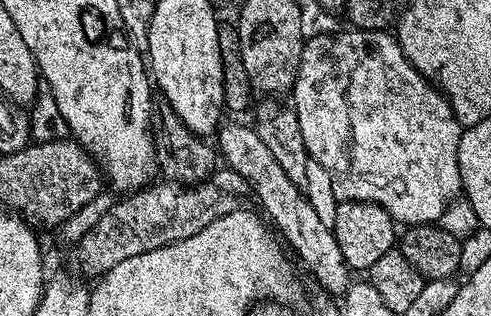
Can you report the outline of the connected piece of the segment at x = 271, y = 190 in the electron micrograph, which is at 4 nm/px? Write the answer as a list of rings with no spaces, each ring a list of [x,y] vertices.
[[[223,124],[216,133],[216,138],[218,137],[216,149],[221,160],[222,157],[226,160],[223,161],[225,168],[245,177],[256,201],[258,197],[259,203],[266,208],[265,216],[284,238],[285,244],[291,250],[296,249],[303,261],[308,263],[309,269],[323,288],[322,291],[334,297],[343,296],[352,280],[352,271],[347,267],[344,255],[341,254],[333,228],[321,222],[305,192],[299,185],[292,183],[288,175],[284,175],[280,163],[276,163],[272,151],[268,151],[268,147],[264,144],[264,139],[260,139],[257,128],[250,126],[249,129],[246,125],[225,125]]]

